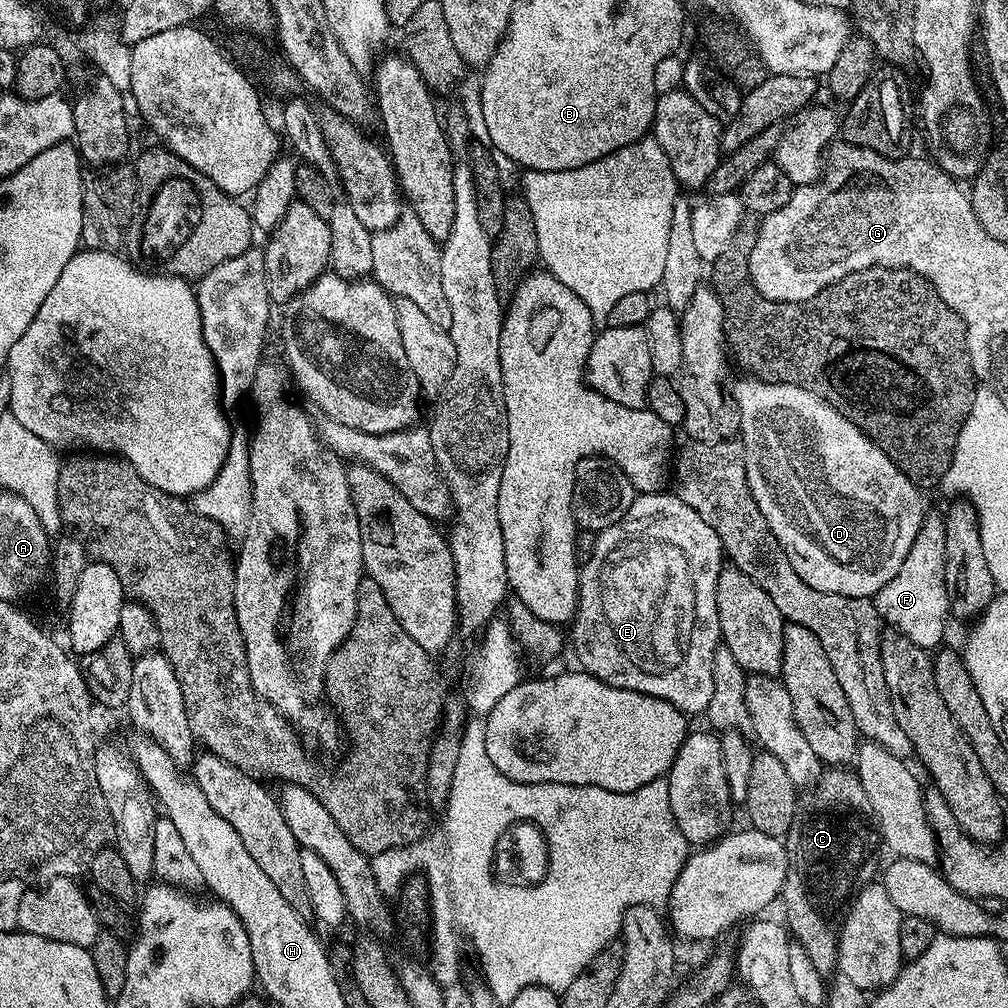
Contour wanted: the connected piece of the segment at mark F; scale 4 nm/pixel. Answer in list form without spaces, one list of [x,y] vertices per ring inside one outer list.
[[[929,511],[925,515],[918,538],[914,538],[914,546],[910,546],[910,554],[906,554],[906,562],[902,562],[898,574],[894,574],[894,578],[890,578],[890,582],[876,592],[874,603],[881,621],[889,629],[906,634],[910,642],[929,650],[939,649],[945,643],[944,627],[950,621],[950,601],[946,590],[946,526],[939,511]]]

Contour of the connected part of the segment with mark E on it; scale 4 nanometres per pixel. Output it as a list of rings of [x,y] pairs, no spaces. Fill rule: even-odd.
[[[667,491],[650,492],[637,495],[636,501],[626,510],[626,514],[618,522],[608,528],[603,528],[596,537],[596,545],[592,556],[583,561],[580,570],[580,606],[576,610],[576,618],[570,625],[570,644],[576,647],[576,656],[580,659],[579,667],[589,672],[594,678],[606,682],[615,688],[625,688],[641,692],[654,698],[662,698],[673,704],[679,712],[693,714],[692,712],[707,713],[710,698],[714,698],[714,654],[721,647],[720,623],[718,622],[718,574],[725,567],[726,557],[724,547],[716,531],[691,508],[682,502],[680,497],[669,494]]]

